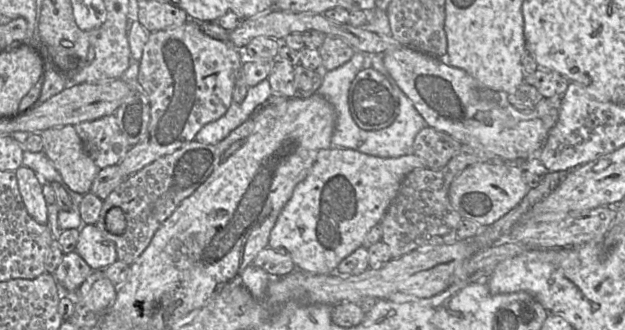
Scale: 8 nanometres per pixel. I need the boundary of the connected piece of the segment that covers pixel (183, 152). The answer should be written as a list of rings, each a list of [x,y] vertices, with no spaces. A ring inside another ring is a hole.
[[[272,94],[258,105],[250,117],[230,132],[217,144],[205,144],[193,140],[171,154],[162,156],[127,177],[105,199],[97,222],[94,224],[102,235],[115,244],[117,260],[126,264],[135,261],[150,244],[155,232],[168,219],[183,200],[192,195],[213,171],[222,163],[224,152],[236,141],[246,139],[254,129],[257,115],[269,104],[280,104],[288,97]],[[113,207],[119,207],[126,219],[126,228],[122,234],[111,233],[106,226],[106,215]]]

